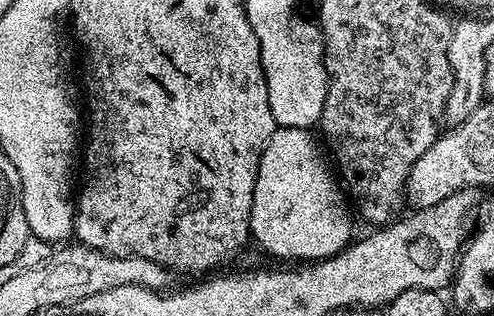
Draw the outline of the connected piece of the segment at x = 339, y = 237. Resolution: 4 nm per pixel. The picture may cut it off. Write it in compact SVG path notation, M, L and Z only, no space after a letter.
M277 127L271 133L261 154L251 205L249 230L252 242L254 244L257 242L267 254L274 255L277 259L297 259L293 261L332 259L334 255L338 255L349 246L354 238L354 216L351 214L346 192L330 160L323 154L323 147L318 136L316 134L313 136L313 134L312 130L303 127Z

